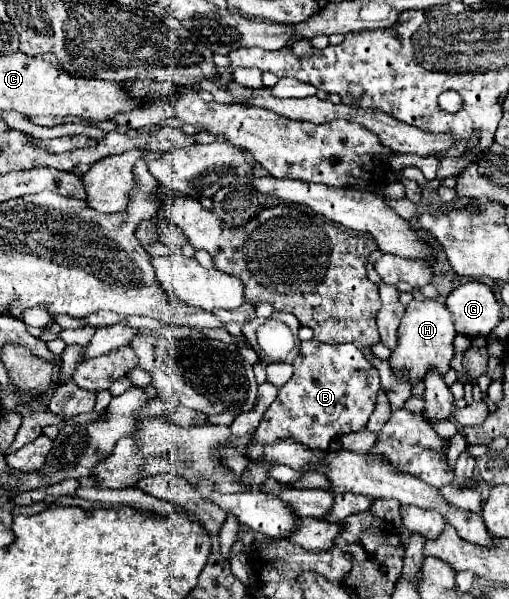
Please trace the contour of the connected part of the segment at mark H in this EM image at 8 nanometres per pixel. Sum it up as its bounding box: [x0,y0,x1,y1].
[389,301,457,383]

